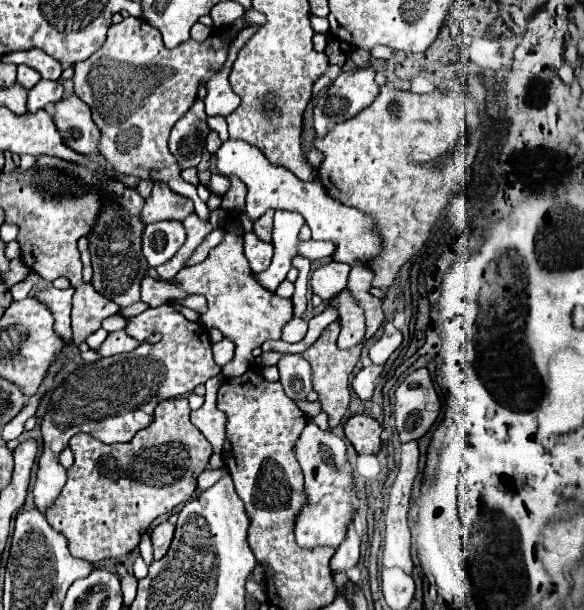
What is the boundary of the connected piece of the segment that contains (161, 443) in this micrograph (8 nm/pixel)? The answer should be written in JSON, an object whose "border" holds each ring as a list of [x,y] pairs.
{"border":[[[168,398],[158,404],[154,422],[140,430],[126,444],[104,444],[92,436],[78,434],[70,440],[74,464],[66,470],[68,480],[56,502],[46,510],[46,520],[68,540],[70,554],[86,562],[104,558],[122,558],[140,544],[140,536],[162,514],[168,514],[196,492],[196,478],[208,466],[212,446],[204,434],[190,424],[190,408],[186,398]]]}

